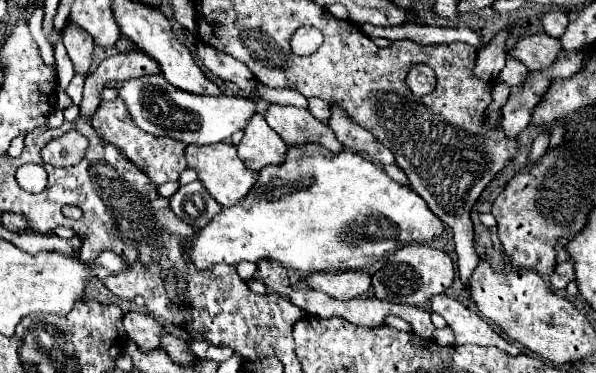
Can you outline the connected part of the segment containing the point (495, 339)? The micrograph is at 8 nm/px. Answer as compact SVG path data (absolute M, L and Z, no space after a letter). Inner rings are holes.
M440 293L440 295L432 297L430 307L432 307L432 311L440 313L446 319L448 327L456 333L456 345L466 345L466 343L494 345L510 355L520 353L520 347L516 343L504 339L492 325L482 321L482 317L478 317L478 313L470 311L460 301L454 301L452 297Z

